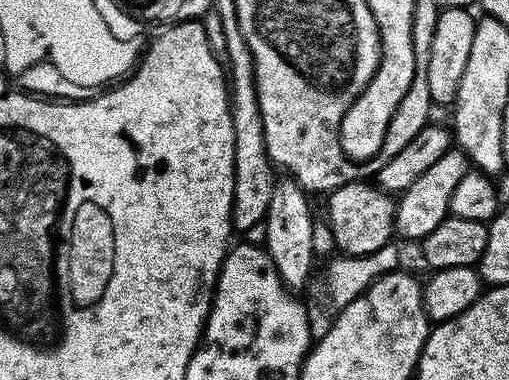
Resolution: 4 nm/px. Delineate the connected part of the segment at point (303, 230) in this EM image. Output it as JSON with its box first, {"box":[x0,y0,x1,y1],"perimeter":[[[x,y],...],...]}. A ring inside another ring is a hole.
{"box":[262,179,316,290],"perimeter":[[[283,179],[275,181],[268,215],[262,223],[262,231],[264,230],[262,244],[285,284],[293,290],[300,290],[312,272],[312,259],[316,256],[315,250],[312,249],[316,244],[316,228],[312,225],[312,208],[308,205],[309,193],[295,180]]]}

